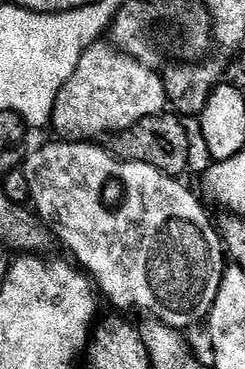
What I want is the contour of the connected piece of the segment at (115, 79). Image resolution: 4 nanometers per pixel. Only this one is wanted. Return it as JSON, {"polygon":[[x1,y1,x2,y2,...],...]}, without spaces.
{"polygon":[[104,40,97,41,85,50,74,76,64,86,64,90,58,96,56,107,52,113,51,125,57,126,64,136,79,136,84,140,95,139,95,134,100,136,111,135,108,126,120,126,124,130,124,122,142,121,144,118,152,118,163,115,166,108,166,95,164,92,164,79,159,73,147,70,145,63,139,58,121,52,115,45,107,46]]}

